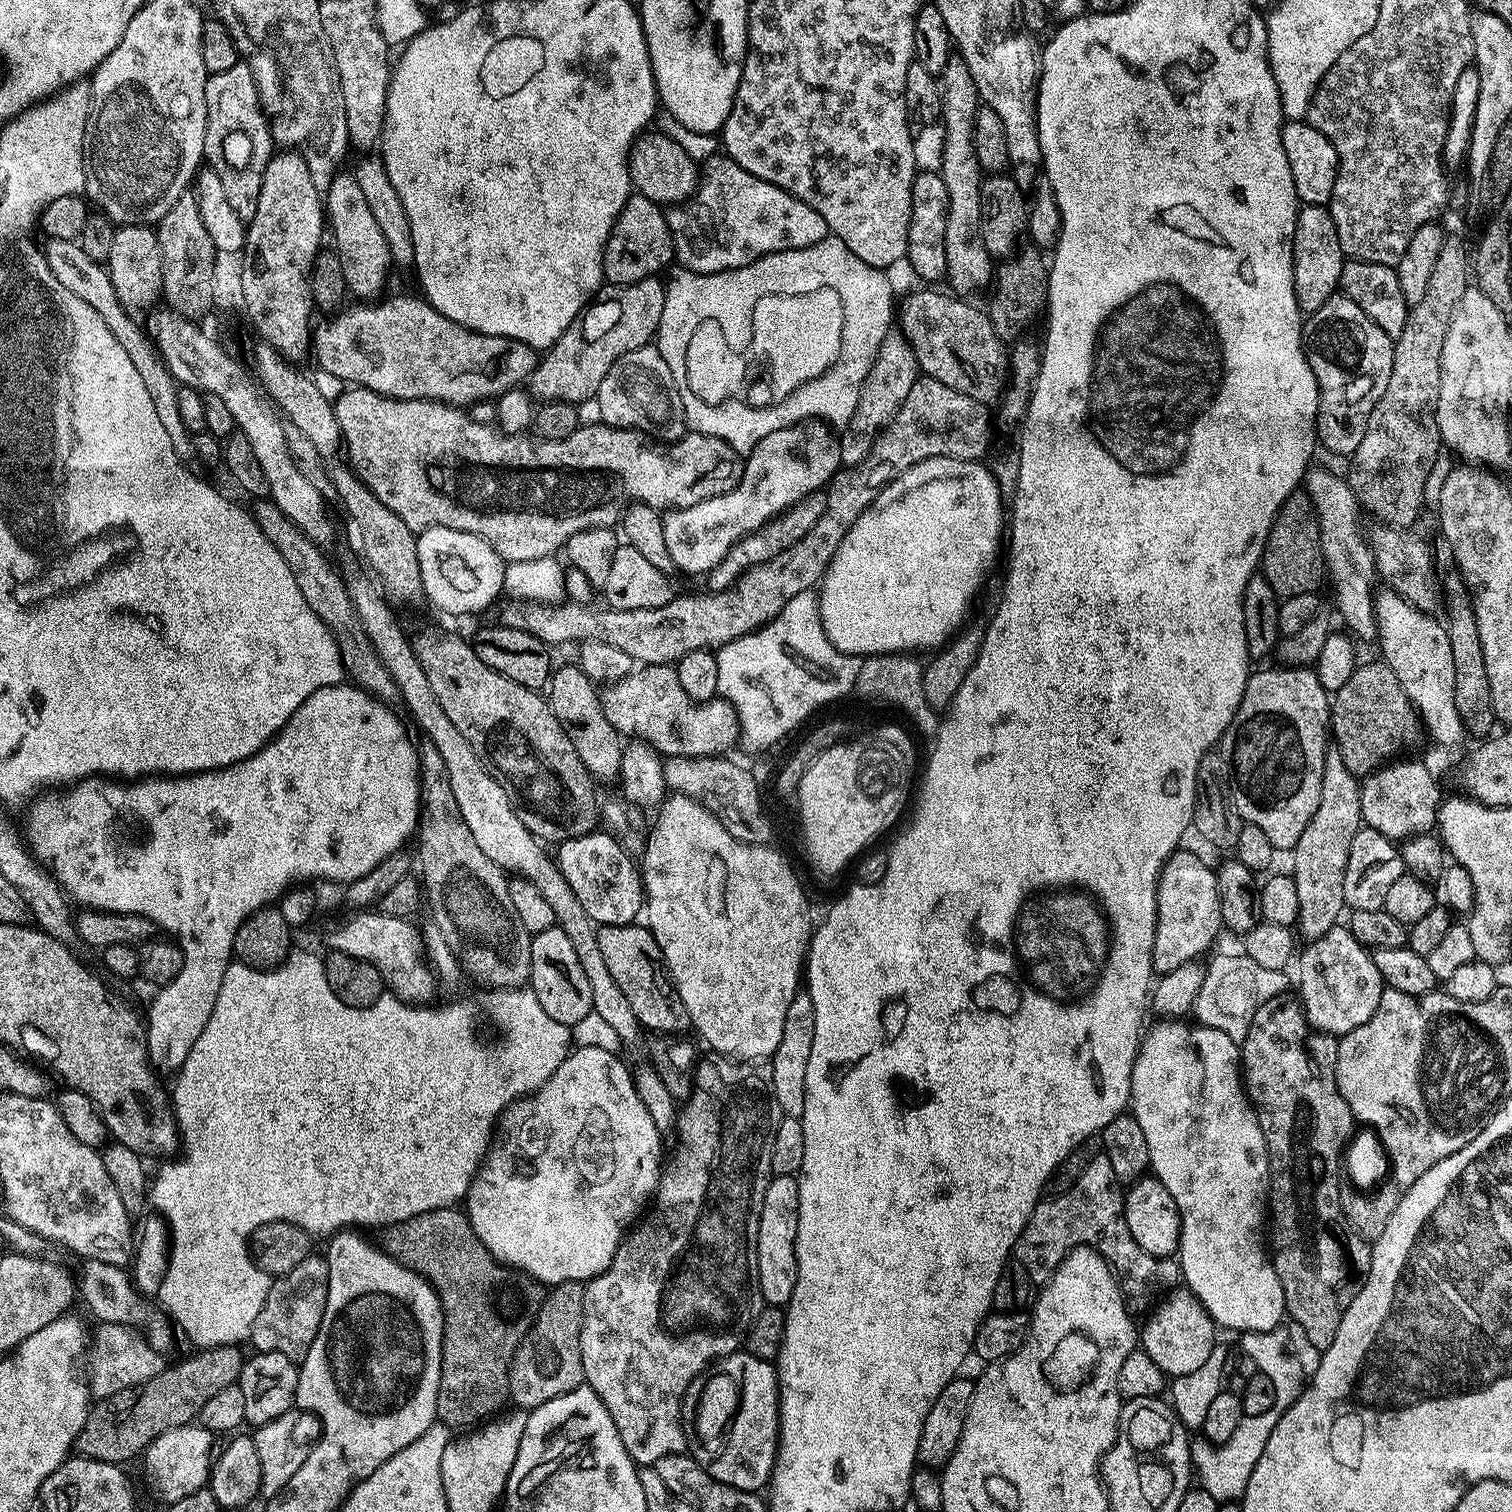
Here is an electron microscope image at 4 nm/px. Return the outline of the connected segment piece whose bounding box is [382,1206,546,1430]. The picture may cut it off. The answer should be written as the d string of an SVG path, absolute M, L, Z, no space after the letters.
M456 1206L430 1210L426 1214L406 1218L397 1224L387 1225L383 1232L383 1251L393 1256L399 1264L406 1265L424 1277L440 1297L440 1309L444 1315L444 1337L442 1374L436 1407L437 1421L453 1430L468 1430L495 1417L505 1407L504 1400L506 1404L509 1399L508 1369L512 1366L512 1355L536 1321L538 1310L544 1304L545 1285L520 1269L509 1268L507 1264L501 1264L492 1257L486 1246L482 1246L478 1234L474 1234L467 1215Z

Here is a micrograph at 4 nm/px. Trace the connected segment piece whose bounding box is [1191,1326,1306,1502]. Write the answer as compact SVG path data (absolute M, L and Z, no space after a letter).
M1281 1326L1268 1332L1266 1340L1268 1340L1268 1365L1266 1365L1266 1371L1270 1382L1274 1382L1274 1406L1270 1406L1270 1410L1266 1410L1266 1414L1245 1416L1242 1422L1238 1422L1238 1430L1234 1430L1234 1434L1225 1444L1217 1446L1203 1438L1191 1441L1192 1467L1198 1477L1199 1487L1204 1488L1206 1494L1210 1494L1217 1502L1236 1502L1243 1497L1246 1486L1250 1482L1250 1474L1254 1474L1254 1466L1258 1466L1258 1458L1262 1458L1262 1450L1266 1450L1266 1438L1270 1438L1270 1430L1274 1430L1274 1426L1278 1426L1278 1418L1282 1418L1284 1411L1300 1397L1301 1392L1304 1390L1306 1377L1301 1364L1298 1363L1298 1358L1294 1358L1292 1353L1290 1334L1287 1327Z

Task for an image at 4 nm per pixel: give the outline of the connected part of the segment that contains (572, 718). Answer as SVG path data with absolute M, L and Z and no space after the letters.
M572 662L551 669L546 685L546 699L554 718L558 718L574 750L578 750L578 758L582 758L582 766L586 766L593 781L615 781L620 775L622 736L614 730L614 726L610 726L595 688L594 681L583 672L579 663Z

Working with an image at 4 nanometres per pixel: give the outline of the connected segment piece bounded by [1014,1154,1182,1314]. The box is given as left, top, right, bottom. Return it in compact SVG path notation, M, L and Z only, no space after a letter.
M1102 1154L1093 1155L1092 1161L1082 1170L1082 1174L1076 1177L1070 1187L1063 1189L1059 1194L1049 1195L1041 1199L1034 1206L1034 1214L1026 1222L1022 1234L1018 1238L1014 1249L1015 1263L1026 1266L1033 1285L1043 1286L1047 1284L1056 1267L1061 1264L1076 1248L1093 1248L1100 1253L1100 1257L1108 1262L1112 1272L1116 1275L1116 1282L1120 1285L1120 1293L1124 1295L1124 1305L1133 1314L1147 1313L1161 1298L1168 1295L1173 1288L1181 1283L1182 1273L1180 1261L1176 1258L1161 1258L1146 1254L1130 1238L1130 1226L1126 1226L1124 1217L1124 1193L1120 1180L1114 1178L1114 1169L1110 1167L1110 1158Z

